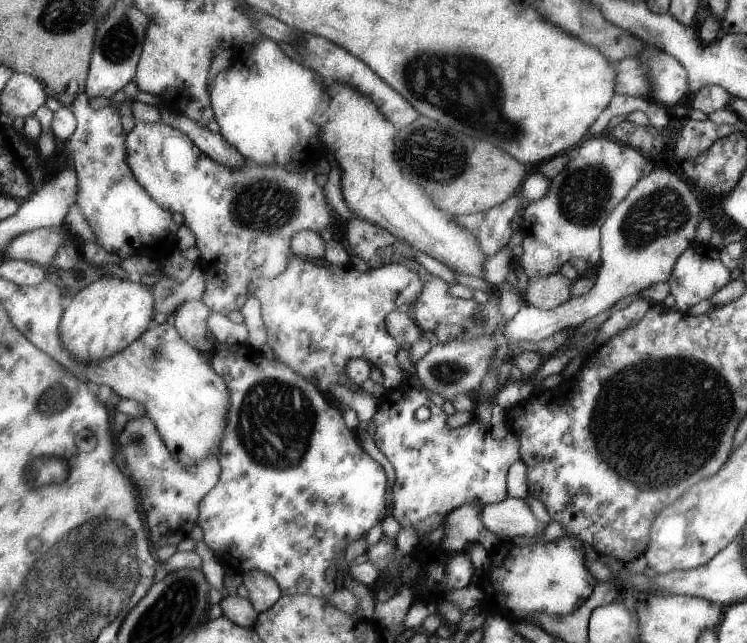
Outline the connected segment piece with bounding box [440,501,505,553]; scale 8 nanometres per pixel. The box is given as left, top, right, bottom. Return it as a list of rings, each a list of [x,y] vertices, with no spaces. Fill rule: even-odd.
[[[474,501],[447,514],[440,543],[442,550],[447,553],[461,553],[469,543],[480,543],[491,551],[505,541],[482,523],[480,511],[483,506]]]

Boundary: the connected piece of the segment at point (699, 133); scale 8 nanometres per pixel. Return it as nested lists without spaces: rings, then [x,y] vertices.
[[[689,118],[680,132],[674,154],[682,163],[708,150],[716,140],[726,134],[728,134],[728,130],[724,124],[716,124],[710,119],[695,121]]]

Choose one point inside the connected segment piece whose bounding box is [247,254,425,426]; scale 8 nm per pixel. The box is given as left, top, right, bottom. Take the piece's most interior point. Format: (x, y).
(318, 316)

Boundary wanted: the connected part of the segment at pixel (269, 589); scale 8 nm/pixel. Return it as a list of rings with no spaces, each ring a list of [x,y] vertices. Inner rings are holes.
[[[261,570],[244,571],[240,573],[243,584],[249,594],[248,599],[258,614],[266,613],[268,609],[283,596],[279,583],[272,575]]]

